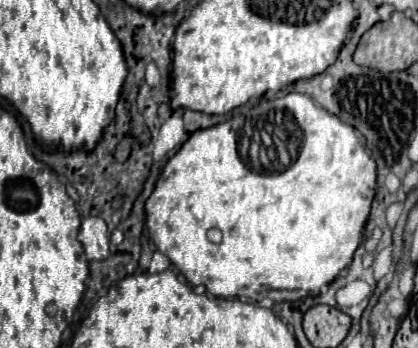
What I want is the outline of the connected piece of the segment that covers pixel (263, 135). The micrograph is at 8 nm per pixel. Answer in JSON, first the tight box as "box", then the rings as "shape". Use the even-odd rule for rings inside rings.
{"box":[146,93,376,301],"shape":[[[288,93],[286,97],[262,103],[260,107],[262,107],[262,113],[254,109],[256,113],[252,115],[250,113],[236,115],[218,125],[198,129],[184,141],[178,153],[172,155],[162,167],[160,179],[156,181],[156,187],[146,201],[146,227],[156,249],[164,253],[192,285],[204,285],[206,291],[216,297],[244,295],[256,301],[262,297],[268,297],[272,301],[298,301],[302,297],[318,295],[322,287],[330,285],[350,265],[352,255],[362,241],[362,231],[370,215],[370,205],[372,205],[374,189],[376,189],[376,163],[370,159],[364,147],[360,147],[360,139],[352,131],[352,127],[342,123],[336,115],[318,107],[314,99],[308,95]],[[212,227],[222,231],[222,243],[210,243],[206,239],[206,231]]]}

